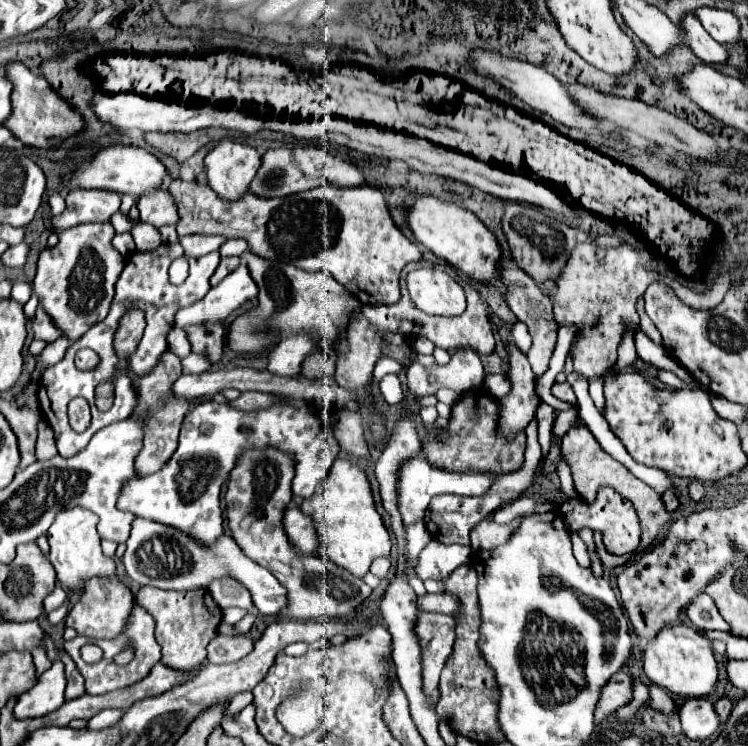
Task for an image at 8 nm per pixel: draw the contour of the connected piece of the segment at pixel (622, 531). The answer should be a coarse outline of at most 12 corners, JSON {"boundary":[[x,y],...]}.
{"boundary":[[600,488],[592,504],[560,506],[572,532],[600,530],[608,552],[640,544],[640,520],[630,500]]}

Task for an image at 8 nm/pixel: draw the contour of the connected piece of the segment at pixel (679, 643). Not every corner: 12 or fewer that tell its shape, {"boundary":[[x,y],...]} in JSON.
{"boundary":[[668,626],[644,650],[644,672],[670,694],[712,692],[708,638]]}

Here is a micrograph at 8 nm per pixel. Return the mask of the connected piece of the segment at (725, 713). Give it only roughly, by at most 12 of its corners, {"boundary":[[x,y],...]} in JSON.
{"boundary":[[726,696],[716,700],[716,712],[724,722],[730,716],[732,700]]}

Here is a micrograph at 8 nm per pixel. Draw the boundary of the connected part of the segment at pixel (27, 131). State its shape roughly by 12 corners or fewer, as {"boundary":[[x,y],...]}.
{"boundary":[[8,64],[6,126],[28,146],[58,148],[82,114],[42,74]]}

